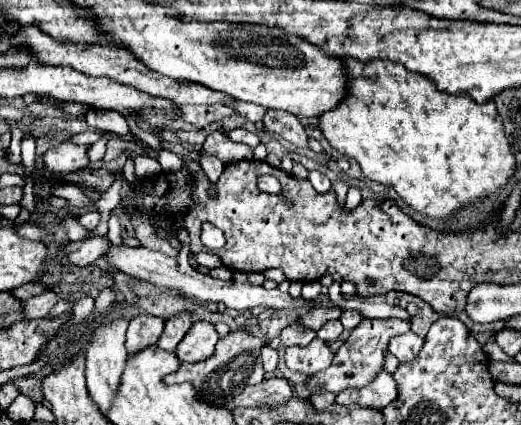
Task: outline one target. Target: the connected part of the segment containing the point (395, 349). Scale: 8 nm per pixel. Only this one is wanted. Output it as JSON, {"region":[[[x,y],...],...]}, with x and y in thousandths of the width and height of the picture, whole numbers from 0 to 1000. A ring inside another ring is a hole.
{"region":[[[779,781],[772,791],[756,791],[756,800],[749,800],[749,833],[760,838],[768,847],[768,856],[779,856],[779,852],[795,852],[806,819],[810,819],[814,800],[795,786],[795,781]]]}

